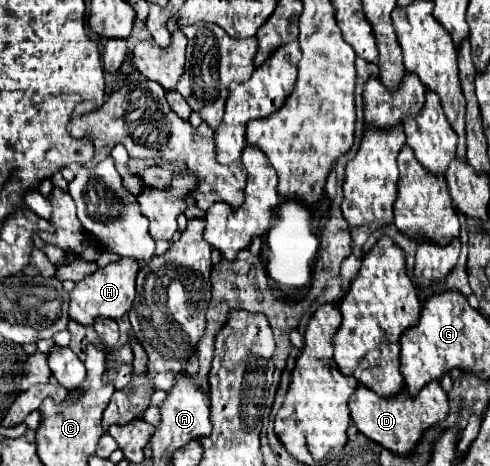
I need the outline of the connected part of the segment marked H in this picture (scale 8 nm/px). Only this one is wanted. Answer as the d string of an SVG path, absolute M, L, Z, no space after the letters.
M121 259L117 263L109 263L107 267L95 271L93 275L85 277L77 283L77 287L71 291L71 305L69 305L69 317L81 325L93 325L97 317L103 319L121 319L135 299L135 277L137 277L137 263L135 259Z

